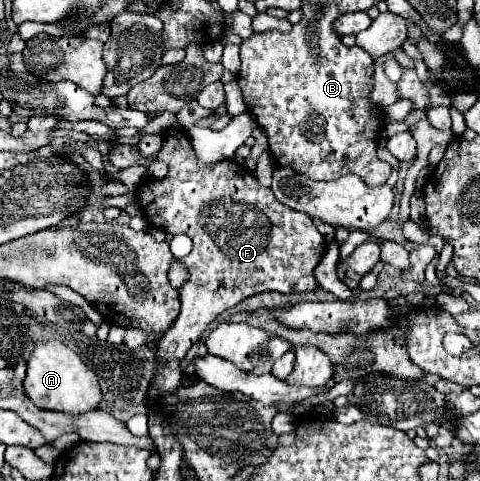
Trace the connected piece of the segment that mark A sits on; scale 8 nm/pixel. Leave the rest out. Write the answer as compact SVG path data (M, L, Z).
M54 339L36 343L36 349L28 361L24 389L26 389L26 395L34 401L34 405L38 405L40 409L64 411L72 415L82 415L92 409L98 409L102 401L102 391L94 371L86 367L72 349L68 349L64 343Z

